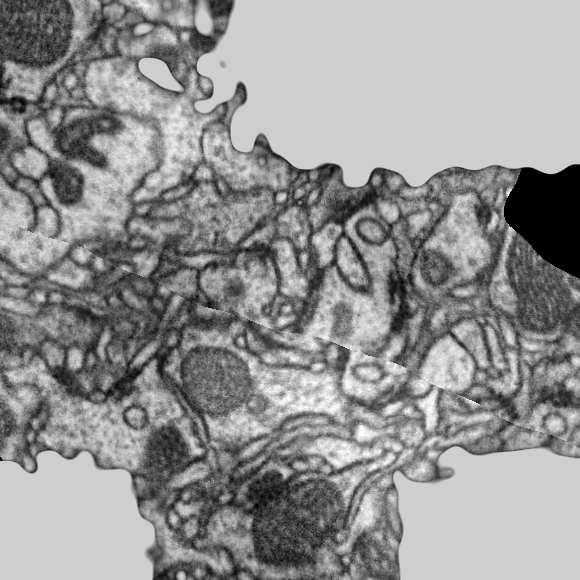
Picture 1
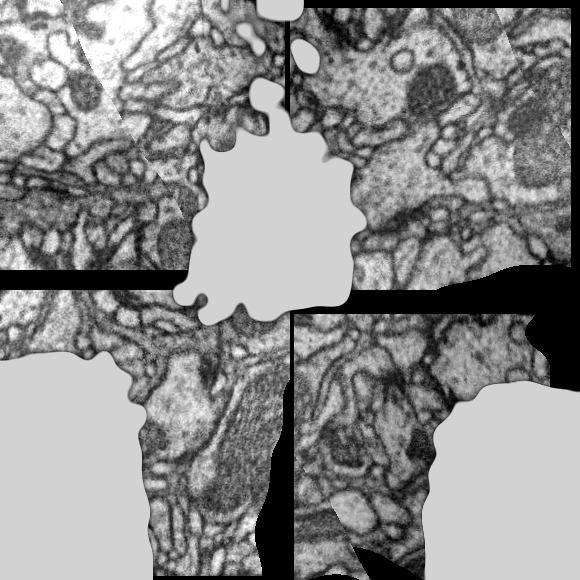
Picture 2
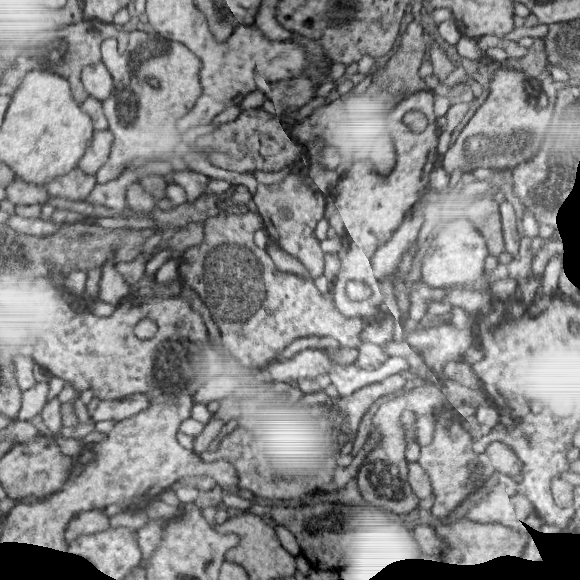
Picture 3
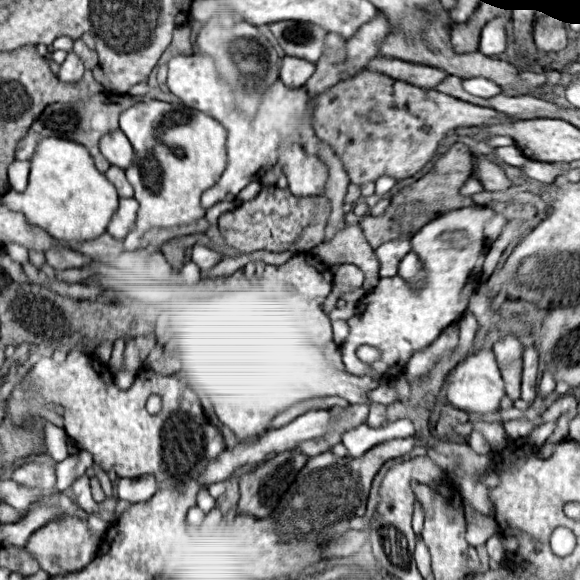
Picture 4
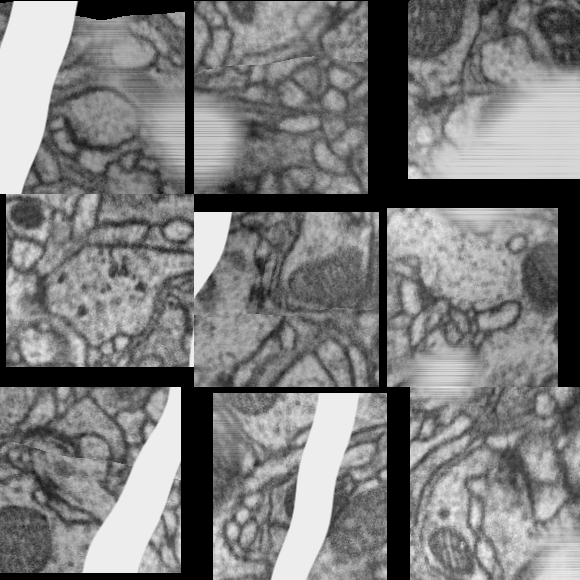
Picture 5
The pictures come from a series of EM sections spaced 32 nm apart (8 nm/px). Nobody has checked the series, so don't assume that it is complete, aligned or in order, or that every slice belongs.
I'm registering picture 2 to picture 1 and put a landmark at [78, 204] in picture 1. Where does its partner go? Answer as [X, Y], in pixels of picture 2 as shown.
[95, 110]

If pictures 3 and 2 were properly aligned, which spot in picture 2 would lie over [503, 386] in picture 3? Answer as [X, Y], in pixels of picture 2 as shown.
[458, 390]

